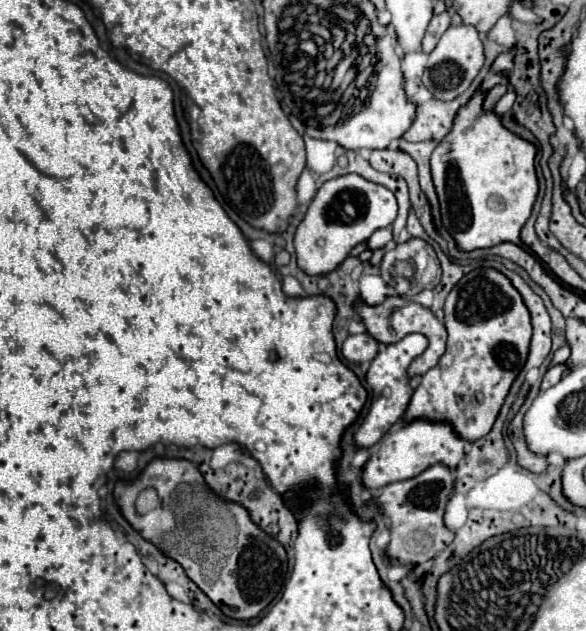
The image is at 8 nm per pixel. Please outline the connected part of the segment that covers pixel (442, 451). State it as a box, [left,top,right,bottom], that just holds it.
[362,420,466,490]

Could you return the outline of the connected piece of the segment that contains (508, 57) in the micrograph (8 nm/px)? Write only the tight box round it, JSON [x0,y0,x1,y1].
[492,52,514,74]

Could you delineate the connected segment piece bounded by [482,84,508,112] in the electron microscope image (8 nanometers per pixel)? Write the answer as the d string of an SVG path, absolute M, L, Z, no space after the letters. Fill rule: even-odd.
M498 84L498 86L494 86L490 92L486 92L484 102L482 102L482 110L484 110L484 112L492 110L492 108L494 108L494 104L496 104L504 94L506 94L506 90L508 90L508 86L506 86L506 84Z

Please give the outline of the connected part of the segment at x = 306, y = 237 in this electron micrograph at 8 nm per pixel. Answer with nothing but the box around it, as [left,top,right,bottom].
[294,174,398,276]

